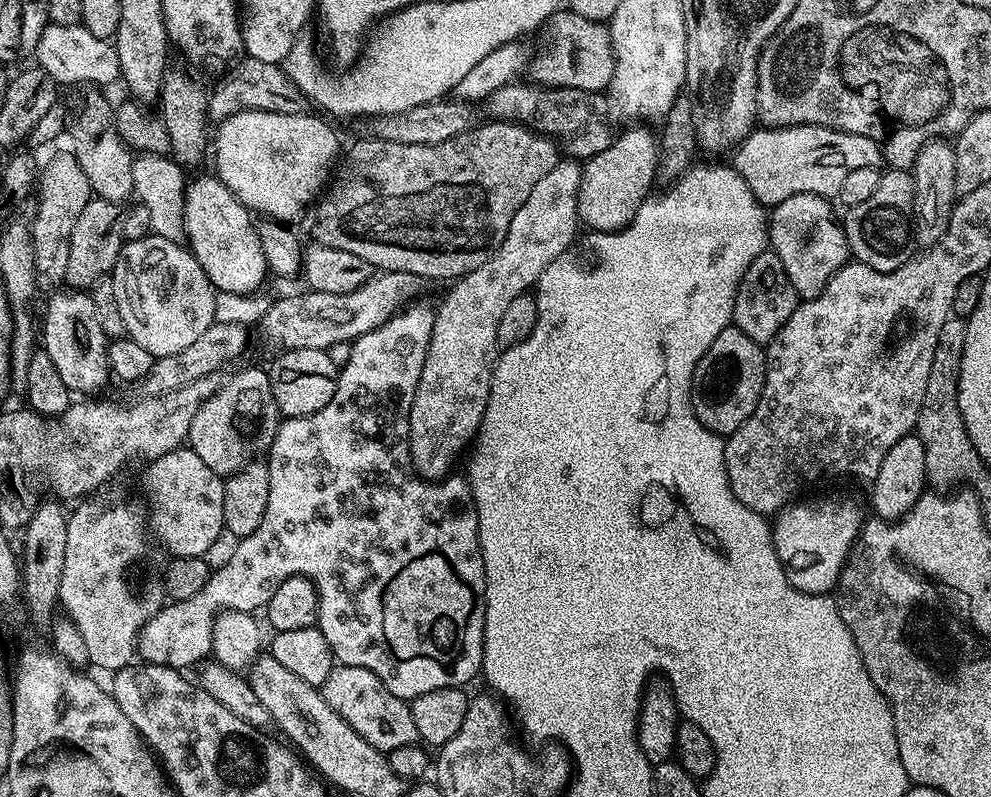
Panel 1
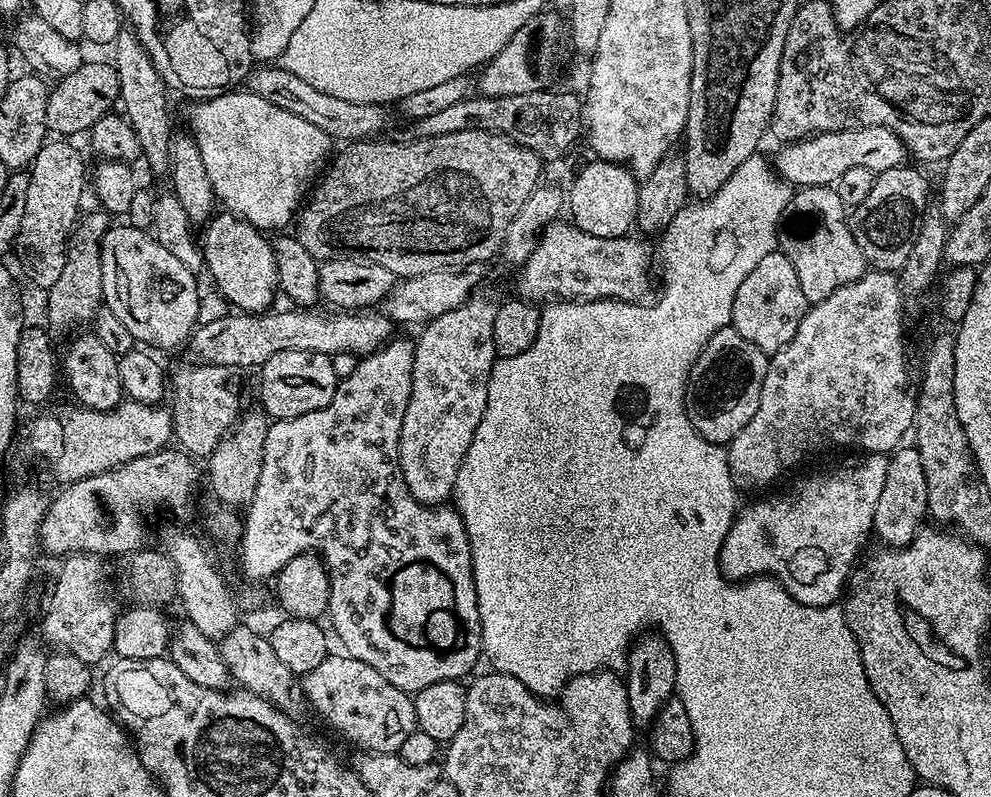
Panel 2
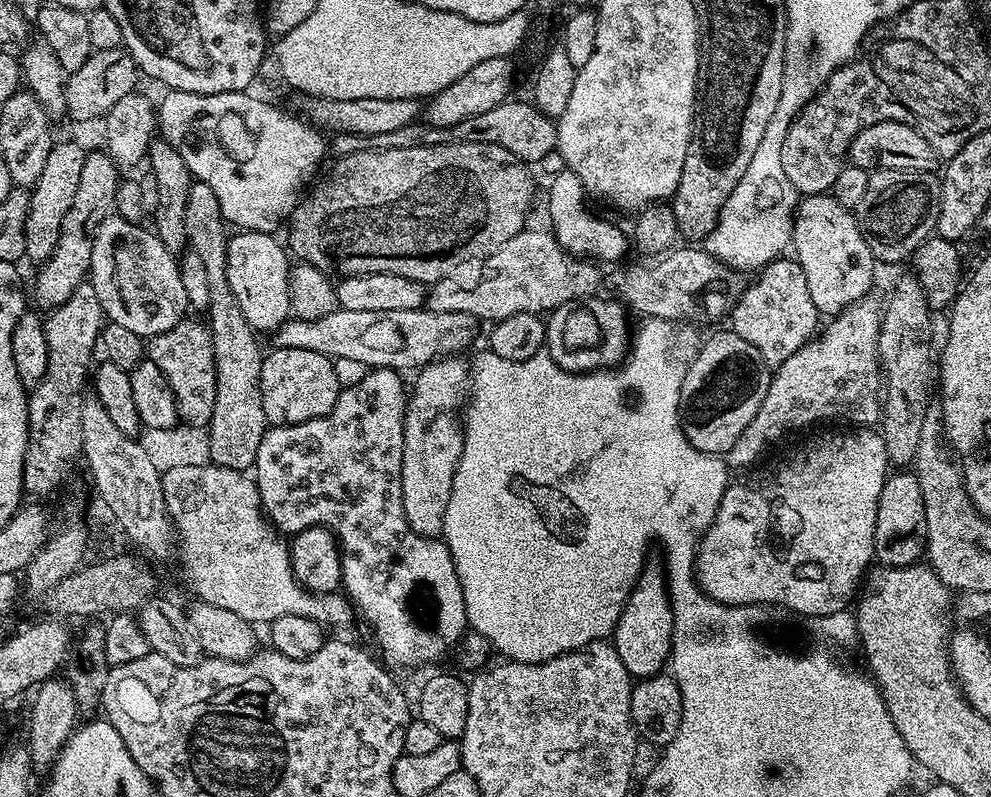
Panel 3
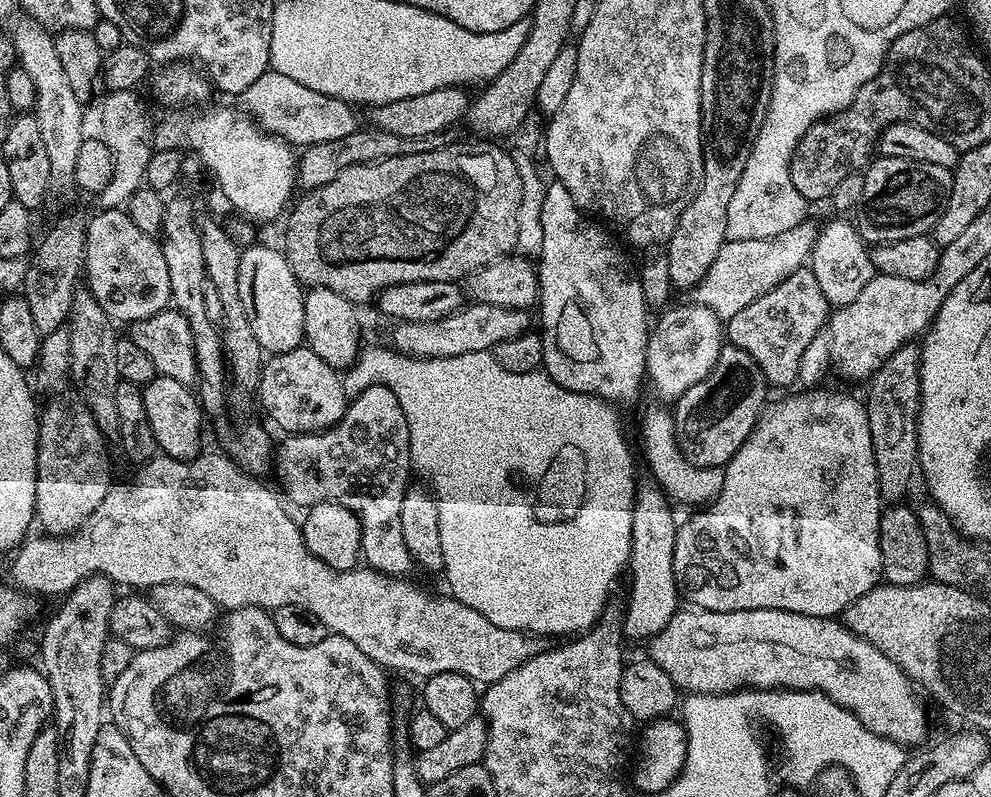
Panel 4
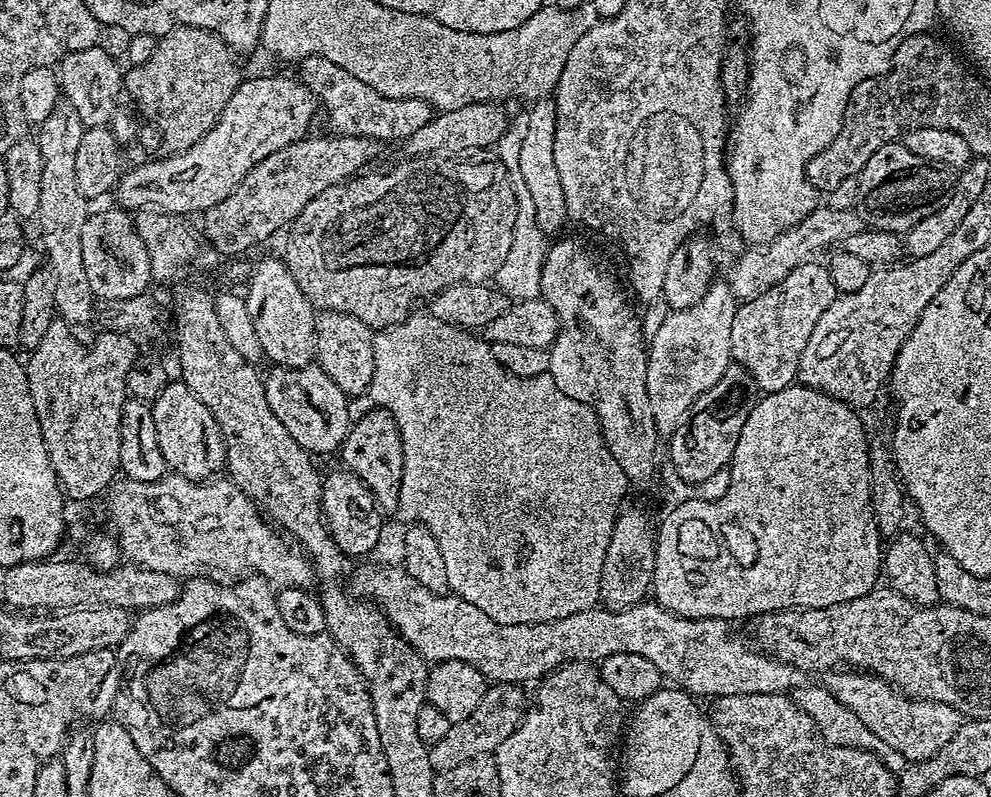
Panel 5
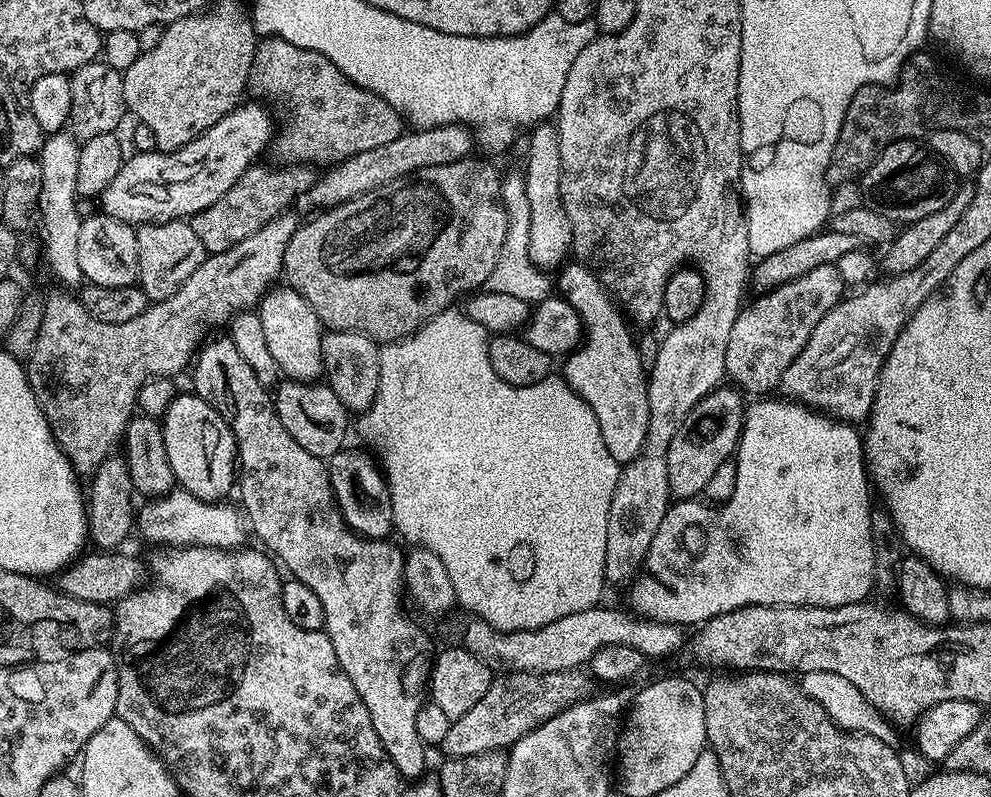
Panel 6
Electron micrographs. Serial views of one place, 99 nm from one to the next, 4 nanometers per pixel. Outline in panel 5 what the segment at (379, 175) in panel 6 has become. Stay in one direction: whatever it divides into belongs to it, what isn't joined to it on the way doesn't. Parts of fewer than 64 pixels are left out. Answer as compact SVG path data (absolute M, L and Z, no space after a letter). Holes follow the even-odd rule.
M500 102L487 104L471 104L462 106L458 110L436 112L426 126L422 126L416 133L410 134L402 142L404 156L447 156L449 158L468 158L473 154L480 154L483 148L495 149L499 139L506 134L510 117Z

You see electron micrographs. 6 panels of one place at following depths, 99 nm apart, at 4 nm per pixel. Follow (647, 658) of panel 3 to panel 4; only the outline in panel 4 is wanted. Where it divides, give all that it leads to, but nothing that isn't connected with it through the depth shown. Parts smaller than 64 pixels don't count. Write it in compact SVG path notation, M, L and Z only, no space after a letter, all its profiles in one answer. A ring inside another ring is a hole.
M655 479L637 483L636 501L632 504L632 529L630 530L630 554L628 555L627 575L632 575L632 586L628 590L628 602L624 606L623 635L629 639L641 640L652 639L669 624L670 618L679 611L682 597L680 587L676 585L674 578L674 542L678 519L672 513L673 501L665 494L664 489L656 483Z

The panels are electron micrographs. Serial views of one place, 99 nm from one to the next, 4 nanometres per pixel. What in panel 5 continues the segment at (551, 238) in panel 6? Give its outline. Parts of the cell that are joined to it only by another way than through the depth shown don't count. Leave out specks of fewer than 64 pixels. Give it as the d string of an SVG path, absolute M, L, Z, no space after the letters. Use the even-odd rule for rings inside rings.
M544 97L533 101L529 108L531 110L524 120L526 134L522 140L519 157L520 175L533 199L538 226L547 236L554 236L569 219L562 182L559 181L558 166L555 165L554 157L554 135L557 133L556 102L555 99Z

